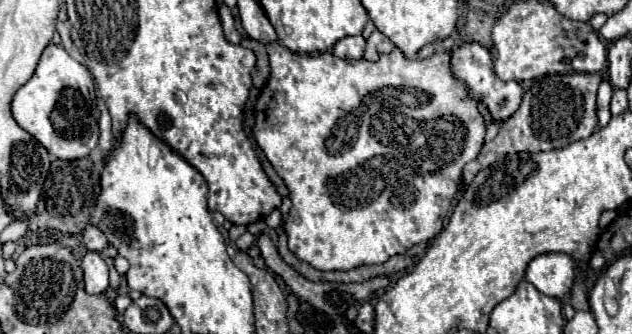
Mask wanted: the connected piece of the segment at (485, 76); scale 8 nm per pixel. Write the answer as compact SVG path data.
M465 42L461 44L453 54L451 54L451 70L453 76L463 80L469 88L471 88L471 96L479 102L483 102L495 120L507 120L521 104L521 96L523 96L523 88L517 82L501 82L495 78L495 74L491 72L491 52L485 50L483 46L475 44L475 42Z

